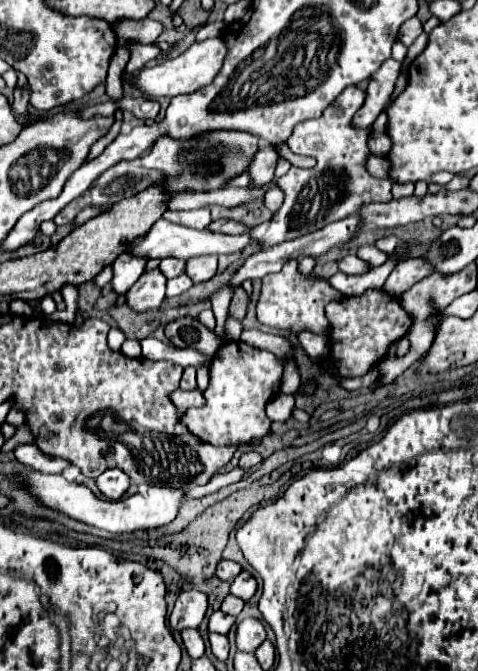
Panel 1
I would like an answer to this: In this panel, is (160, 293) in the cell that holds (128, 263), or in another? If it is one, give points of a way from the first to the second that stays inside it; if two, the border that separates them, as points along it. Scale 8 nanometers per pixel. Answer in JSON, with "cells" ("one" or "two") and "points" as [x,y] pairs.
{"cells":"two","points":[[123,297],[126,295],[126,292],[130,290],[130,288],[140,279],[140,276],[142,276],[142,274],[144,274],[144,272],[147,269]]}

